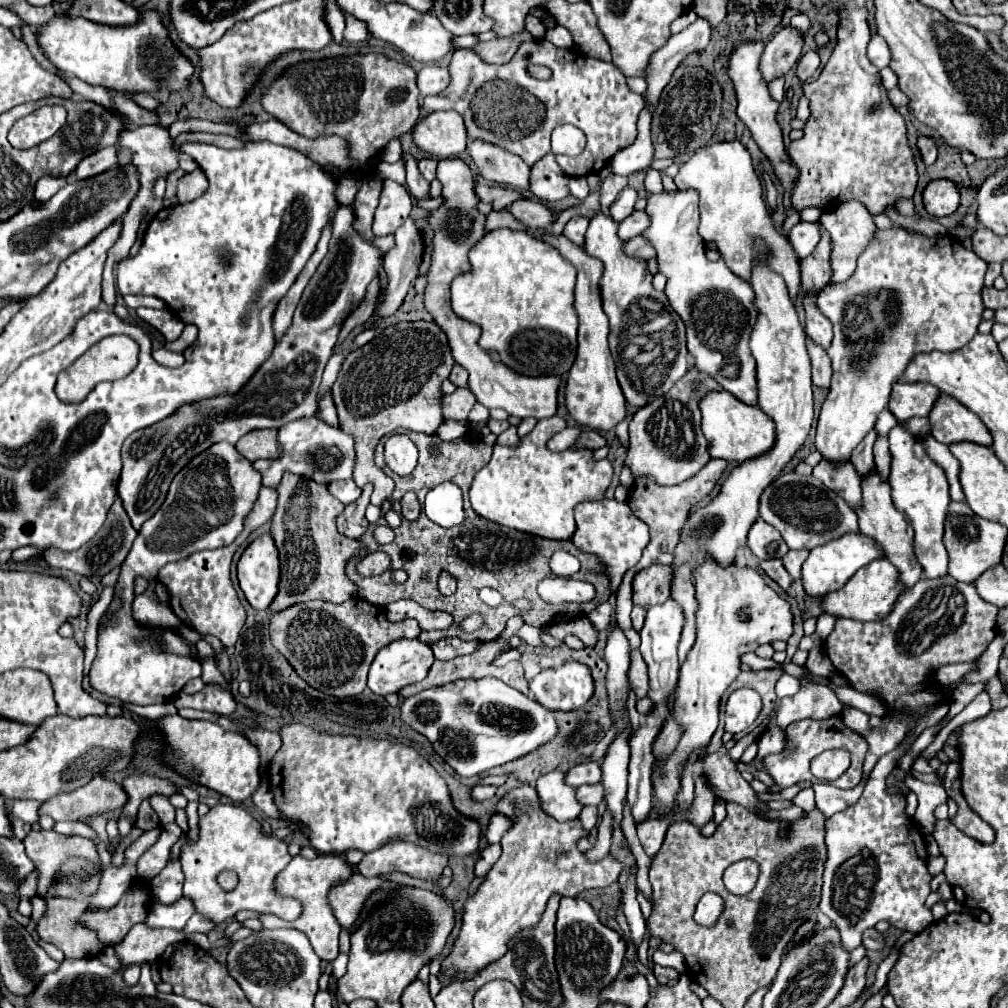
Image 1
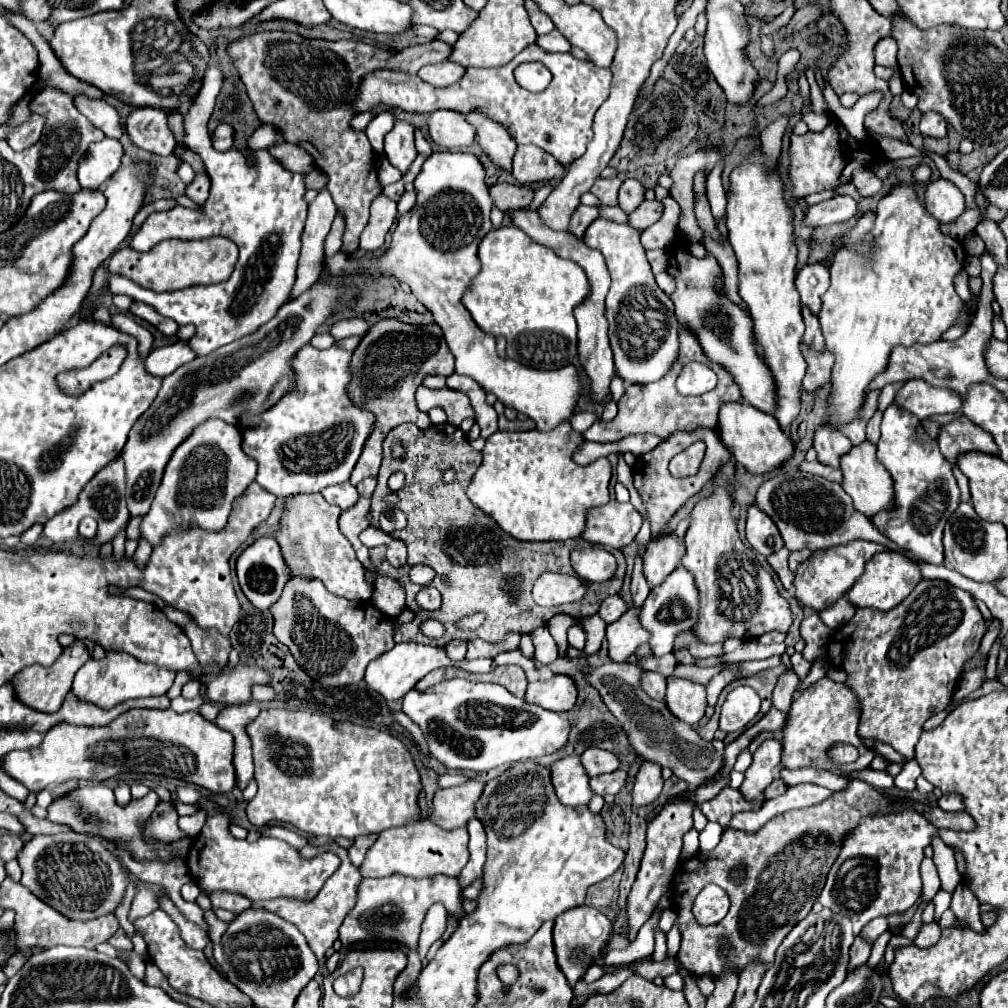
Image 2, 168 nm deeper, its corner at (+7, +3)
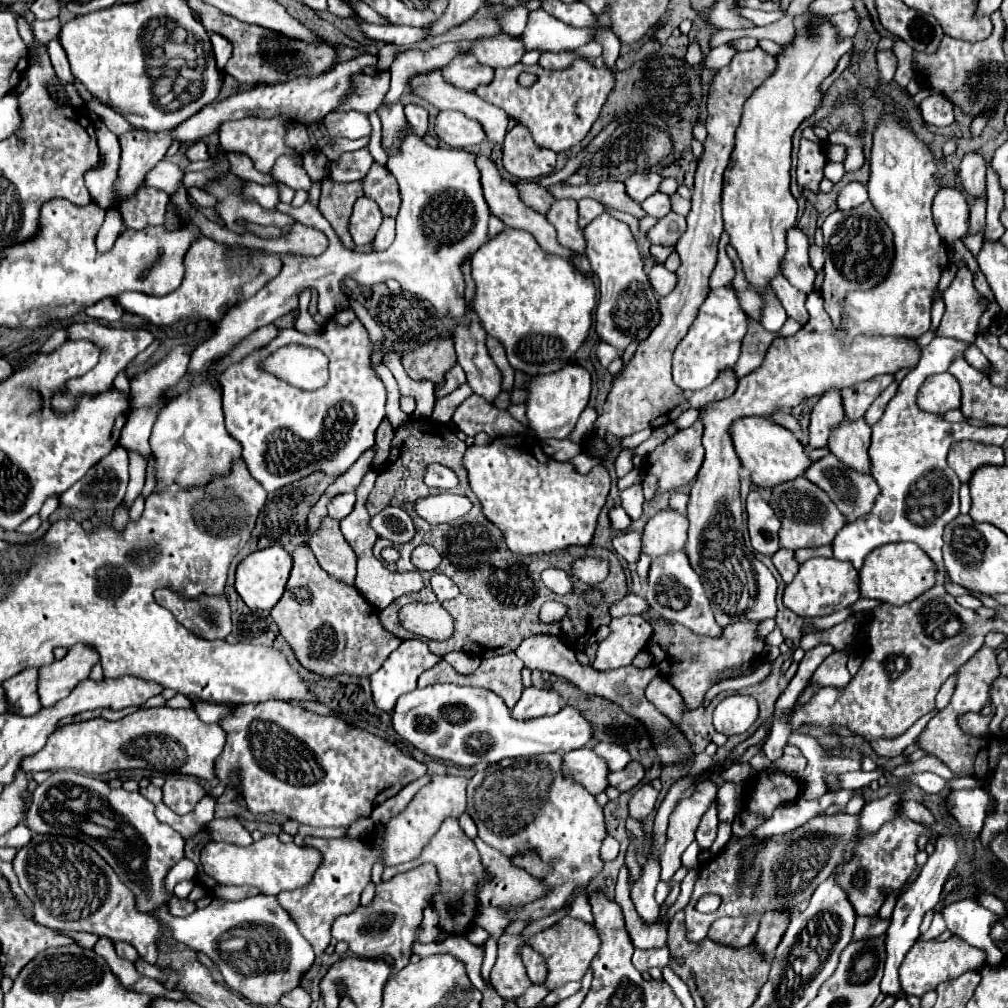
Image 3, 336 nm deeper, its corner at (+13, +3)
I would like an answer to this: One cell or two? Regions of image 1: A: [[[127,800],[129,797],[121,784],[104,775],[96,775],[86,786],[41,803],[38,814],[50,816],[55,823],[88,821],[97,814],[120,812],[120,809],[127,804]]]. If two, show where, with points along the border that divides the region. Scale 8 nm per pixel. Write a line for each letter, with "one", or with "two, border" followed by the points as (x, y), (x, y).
A: one

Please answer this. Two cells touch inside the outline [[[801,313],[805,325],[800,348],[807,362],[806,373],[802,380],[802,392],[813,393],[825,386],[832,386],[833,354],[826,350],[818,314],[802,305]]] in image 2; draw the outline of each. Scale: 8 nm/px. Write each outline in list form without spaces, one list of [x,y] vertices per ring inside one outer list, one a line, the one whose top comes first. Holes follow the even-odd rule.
[[[802,305],[801,313],[805,325],[803,340],[818,352],[826,350],[825,339],[821,330],[818,314],[813,313],[806,305]]]
[[[801,340],[800,348],[807,362],[806,373],[802,380],[802,392],[813,393],[825,386],[832,386],[833,354],[828,350],[818,352]]]

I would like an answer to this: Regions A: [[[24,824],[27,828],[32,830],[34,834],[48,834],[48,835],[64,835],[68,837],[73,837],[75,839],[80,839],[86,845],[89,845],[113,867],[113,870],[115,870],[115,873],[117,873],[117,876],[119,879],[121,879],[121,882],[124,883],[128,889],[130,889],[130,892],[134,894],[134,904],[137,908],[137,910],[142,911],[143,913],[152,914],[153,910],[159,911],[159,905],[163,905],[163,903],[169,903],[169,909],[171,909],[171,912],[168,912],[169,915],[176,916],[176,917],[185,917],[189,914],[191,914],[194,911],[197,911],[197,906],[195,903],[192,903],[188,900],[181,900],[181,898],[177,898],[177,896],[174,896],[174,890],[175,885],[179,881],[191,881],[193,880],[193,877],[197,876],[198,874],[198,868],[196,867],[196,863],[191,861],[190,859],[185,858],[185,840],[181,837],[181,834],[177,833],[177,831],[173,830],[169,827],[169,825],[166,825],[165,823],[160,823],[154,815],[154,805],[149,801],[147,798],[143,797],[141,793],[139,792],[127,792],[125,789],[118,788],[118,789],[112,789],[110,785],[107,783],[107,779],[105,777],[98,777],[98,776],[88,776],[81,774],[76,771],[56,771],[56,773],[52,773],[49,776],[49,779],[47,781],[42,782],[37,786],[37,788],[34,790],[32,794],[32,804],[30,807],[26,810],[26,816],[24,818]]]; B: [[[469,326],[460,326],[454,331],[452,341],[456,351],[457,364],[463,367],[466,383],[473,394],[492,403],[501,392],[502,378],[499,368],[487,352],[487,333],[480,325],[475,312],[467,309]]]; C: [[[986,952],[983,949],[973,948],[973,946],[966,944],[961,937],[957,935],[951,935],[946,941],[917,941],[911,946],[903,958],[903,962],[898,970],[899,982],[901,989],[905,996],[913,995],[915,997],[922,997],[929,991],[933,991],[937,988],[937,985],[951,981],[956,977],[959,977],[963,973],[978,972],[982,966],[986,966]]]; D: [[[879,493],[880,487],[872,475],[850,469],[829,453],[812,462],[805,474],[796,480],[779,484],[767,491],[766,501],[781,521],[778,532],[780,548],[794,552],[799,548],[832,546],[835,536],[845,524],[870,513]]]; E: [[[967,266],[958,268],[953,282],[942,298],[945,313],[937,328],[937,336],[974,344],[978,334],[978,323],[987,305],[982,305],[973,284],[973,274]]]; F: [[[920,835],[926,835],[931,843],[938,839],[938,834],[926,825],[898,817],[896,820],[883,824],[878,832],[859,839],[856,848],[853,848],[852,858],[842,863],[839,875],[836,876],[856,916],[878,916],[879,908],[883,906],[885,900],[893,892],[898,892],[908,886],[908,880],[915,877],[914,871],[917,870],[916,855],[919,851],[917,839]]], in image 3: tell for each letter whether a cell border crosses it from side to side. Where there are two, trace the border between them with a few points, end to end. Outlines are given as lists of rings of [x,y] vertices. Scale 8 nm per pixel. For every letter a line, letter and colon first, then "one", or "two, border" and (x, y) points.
A: two, border (184, 858), (179, 860), (163, 878), (163, 887), (172, 895)
B: one
C: one
D: two, border (804, 476), (829, 496), (830, 500), (844, 515), (847, 522)
E: one
F: one

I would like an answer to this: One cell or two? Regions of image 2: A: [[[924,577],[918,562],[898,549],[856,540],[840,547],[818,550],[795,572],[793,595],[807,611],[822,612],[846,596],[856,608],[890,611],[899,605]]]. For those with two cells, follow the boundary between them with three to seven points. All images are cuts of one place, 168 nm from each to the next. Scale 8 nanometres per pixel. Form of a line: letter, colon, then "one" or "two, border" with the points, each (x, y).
A: two, border (889, 549), (877, 551), (864, 564), (862, 573), (846, 595)

